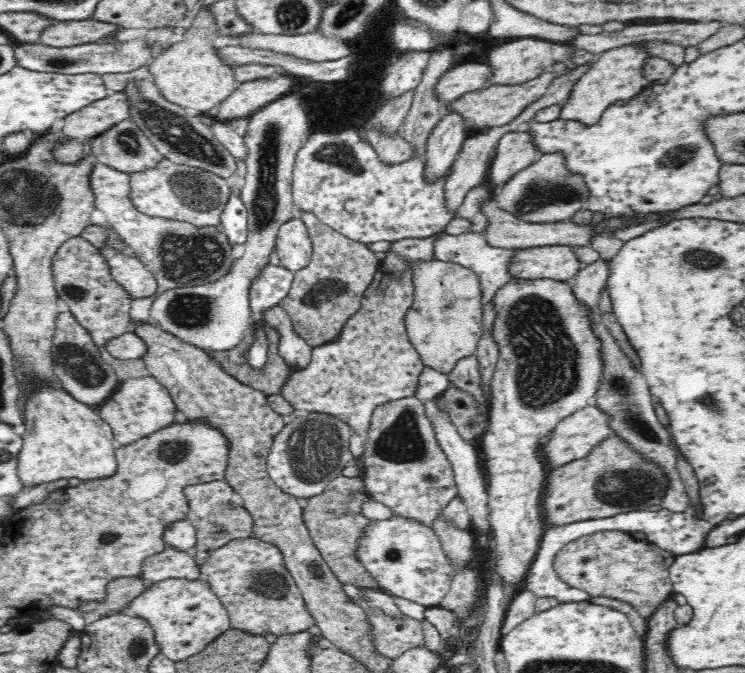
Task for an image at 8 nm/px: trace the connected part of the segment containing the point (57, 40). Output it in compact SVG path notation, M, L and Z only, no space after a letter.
M68 20L48 26L39 42L48 47L65 48L80 44L96 43L108 36L117 36L117 26L98 20Z

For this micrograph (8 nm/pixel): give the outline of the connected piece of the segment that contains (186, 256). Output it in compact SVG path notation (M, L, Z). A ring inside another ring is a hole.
M96 162L90 174L90 186L94 193L94 206L101 210L110 226L119 238L126 242L128 248L148 267L157 282L157 292L162 294L172 288L200 286L218 280L232 268L235 258L232 245L225 231L220 232L216 226L198 227L190 222L152 217L142 213L130 201L130 174L110 169Z

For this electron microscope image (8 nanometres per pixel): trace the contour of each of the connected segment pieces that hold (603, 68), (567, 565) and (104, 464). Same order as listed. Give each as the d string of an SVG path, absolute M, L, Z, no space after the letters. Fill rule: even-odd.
M636 43L601 53L596 62L576 82L569 100L562 105L560 119L593 125L600 120L607 106L614 105L618 100L630 101L650 84L643 73L648 58L651 58L649 52L639 48Z
M605 531L590 534L562 547L554 562L560 581L587 592L591 597L616 598L636 607L646 620L674 592L669 576L676 556L632 533Z
M57 383L56 386L51 386L51 384L40 384L40 386L36 386L32 391L34 391L34 394L28 396L28 400L24 402L22 410L23 425L20 429L20 435L23 437L24 441L19 455L17 456L17 475L23 486L36 486L38 484L44 484L44 482L54 482L62 478L79 478L82 481L88 481L98 478L110 478L110 476L116 474L117 458L115 457L115 448L117 445L114 442L115 438L113 437L111 426L100 418L95 408L86 406L83 402L78 402L75 398L72 398L71 394L68 394L67 390L64 390L59 383Z

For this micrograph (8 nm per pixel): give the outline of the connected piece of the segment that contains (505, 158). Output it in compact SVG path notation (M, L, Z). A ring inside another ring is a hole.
M530 131L508 132L498 141L486 182L496 190L511 176L532 166L542 156L532 141Z

